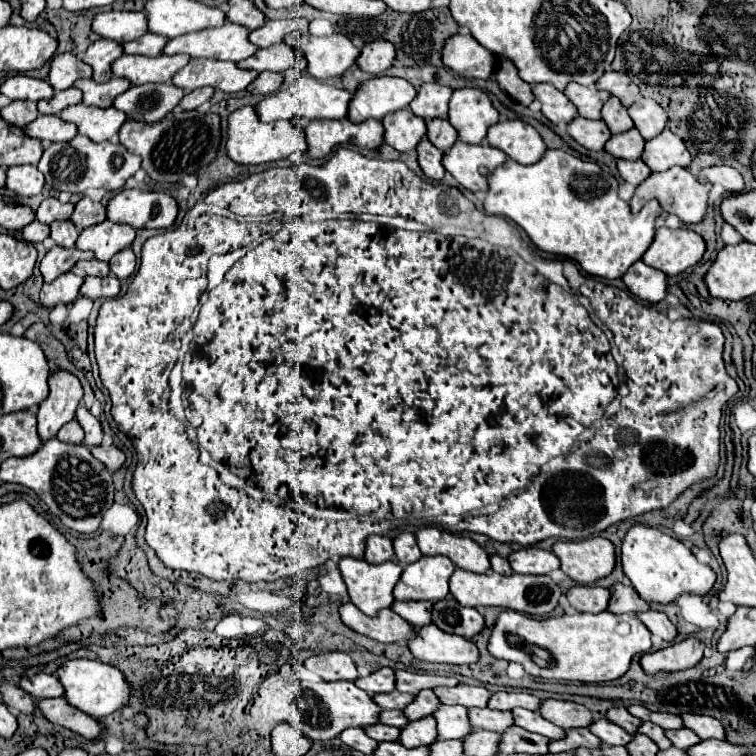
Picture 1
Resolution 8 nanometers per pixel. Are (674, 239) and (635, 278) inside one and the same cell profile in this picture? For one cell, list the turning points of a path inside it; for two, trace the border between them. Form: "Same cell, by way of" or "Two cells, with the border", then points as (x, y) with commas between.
Two cells, with the border (641, 260), (645, 264), (655, 267), (657, 268), (657, 270), (661, 270), (661, 272), (664, 272), (668, 277)

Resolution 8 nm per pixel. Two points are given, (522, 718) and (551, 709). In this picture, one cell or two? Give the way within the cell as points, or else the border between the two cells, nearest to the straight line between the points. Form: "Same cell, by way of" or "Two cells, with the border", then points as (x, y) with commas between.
Two cells, with the border (538, 711), (543, 718), (566, 731)

